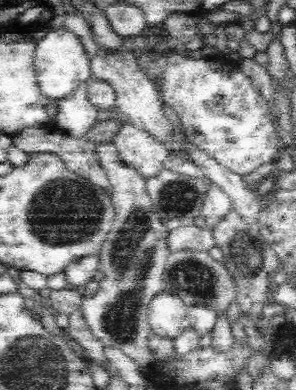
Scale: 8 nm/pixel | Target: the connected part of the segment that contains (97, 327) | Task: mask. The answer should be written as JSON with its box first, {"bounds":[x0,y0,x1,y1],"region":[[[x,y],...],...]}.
{"bounds":[78,142,170,370],"region":[[[98,142],[95,144],[95,154],[112,187],[111,200],[115,216],[98,255],[99,269],[104,277],[93,296],[81,299],[78,311],[82,313],[82,318],[92,333],[105,346],[118,347],[139,366],[158,370],[161,368],[161,360],[147,346],[151,334],[147,315],[150,300],[163,291],[165,261],[170,255],[167,250],[170,231],[153,212],[145,179],[121,160],[114,142]]]}

